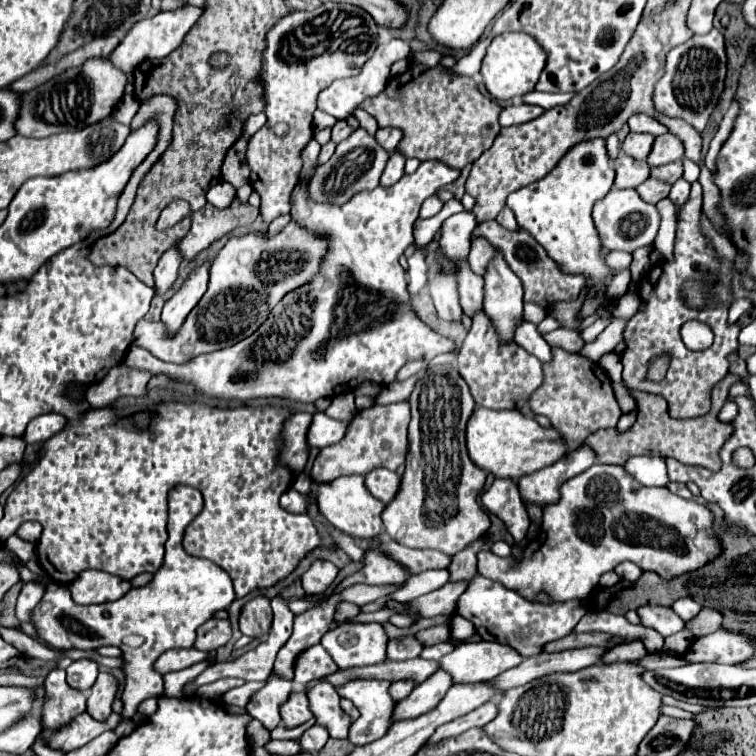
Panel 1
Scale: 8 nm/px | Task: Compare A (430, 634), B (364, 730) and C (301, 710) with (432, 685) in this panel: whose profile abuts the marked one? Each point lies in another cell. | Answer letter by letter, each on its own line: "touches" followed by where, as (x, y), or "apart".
A: apart
B: touches (391, 712)
C: apart

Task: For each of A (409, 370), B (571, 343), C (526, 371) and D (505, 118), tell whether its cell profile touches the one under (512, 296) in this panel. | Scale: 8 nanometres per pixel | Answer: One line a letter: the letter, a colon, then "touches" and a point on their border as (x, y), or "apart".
A: apart
B: apart
C: touches (495, 326)
D: apart

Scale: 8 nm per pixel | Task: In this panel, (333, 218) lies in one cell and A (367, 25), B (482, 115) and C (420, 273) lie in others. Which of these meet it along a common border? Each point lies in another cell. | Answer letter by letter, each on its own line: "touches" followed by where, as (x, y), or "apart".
A: touches (298, 174)
B: touches (441, 162)
C: touches (407, 283)

